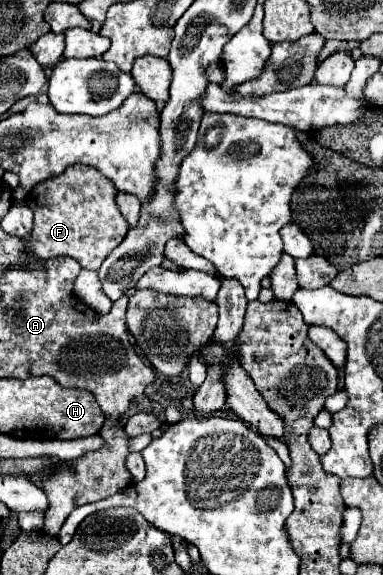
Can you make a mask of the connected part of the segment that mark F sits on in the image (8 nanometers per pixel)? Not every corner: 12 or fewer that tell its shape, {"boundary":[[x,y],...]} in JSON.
{"boundary":[[88,165],[38,183],[30,251],[82,269],[128,233],[112,181]]}

